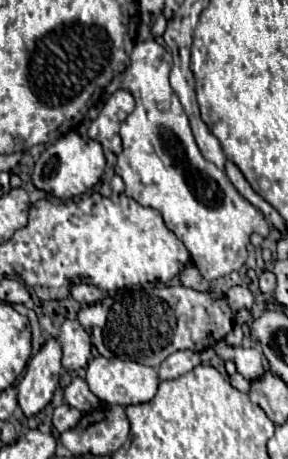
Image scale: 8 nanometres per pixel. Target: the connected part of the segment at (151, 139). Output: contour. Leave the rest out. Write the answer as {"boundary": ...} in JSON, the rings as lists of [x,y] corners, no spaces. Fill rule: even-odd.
{"boundary":[[[153,39],[145,41],[145,43],[137,43],[131,53],[131,65],[121,75],[117,75],[105,89],[107,94],[113,94],[120,88],[127,89],[135,97],[133,113],[121,123],[123,151],[117,157],[115,173],[121,175],[121,179],[125,181],[125,193],[129,197],[133,197],[139,205],[157,209],[163,215],[167,229],[173,231],[177,235],[177,239],[181,239],[185,243],[185,247],[191,253],[193,265],[201,271],[203,279],[213,281],[217,277],[223,277],[231,271],[241,269],[241,265],[247,259],[247,243],[249,243],[251,233],[259,233],[259,235],[267,237],[269,223],[261,215],[259,209],[255,209],[247,199],[243,199],[237,193],[237,189],[231,185],[227,175],[219,167],[213,167],[213,163],[209,163],[201,155],[201,151],[193,139],[185,109],[181,107],[175,91],[169,85],[171,67],[173,67],[173,57],[169,55],[169,51],[163,45],[159,45]],[[161,101],[169,103],[167,111],[157,109],[157,103],[161,103]]]}

